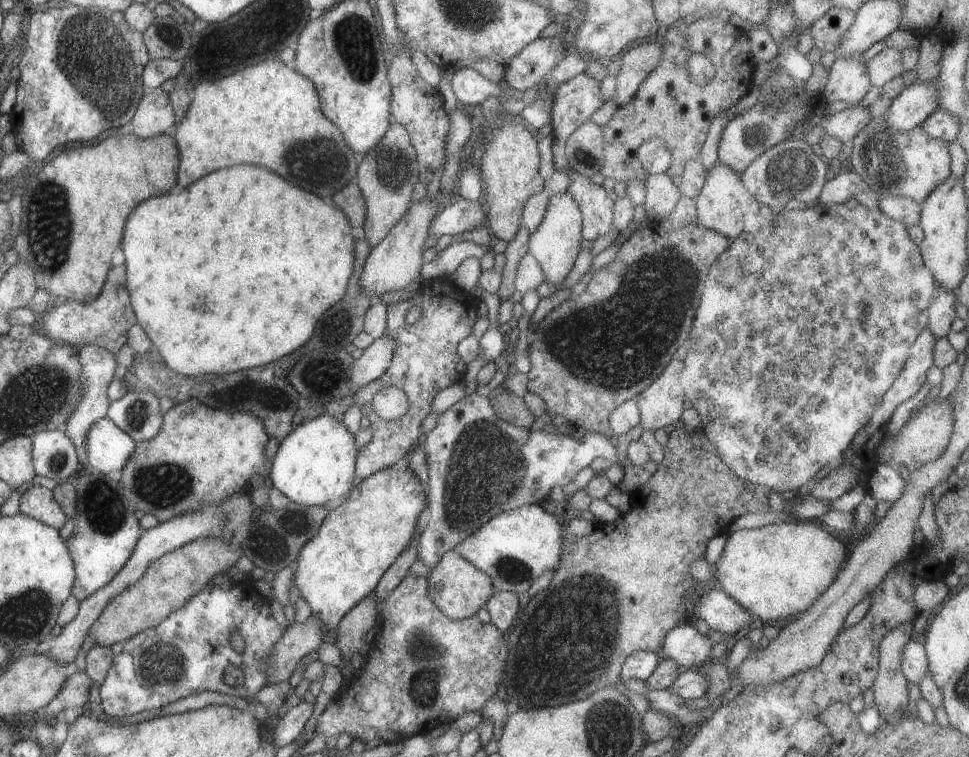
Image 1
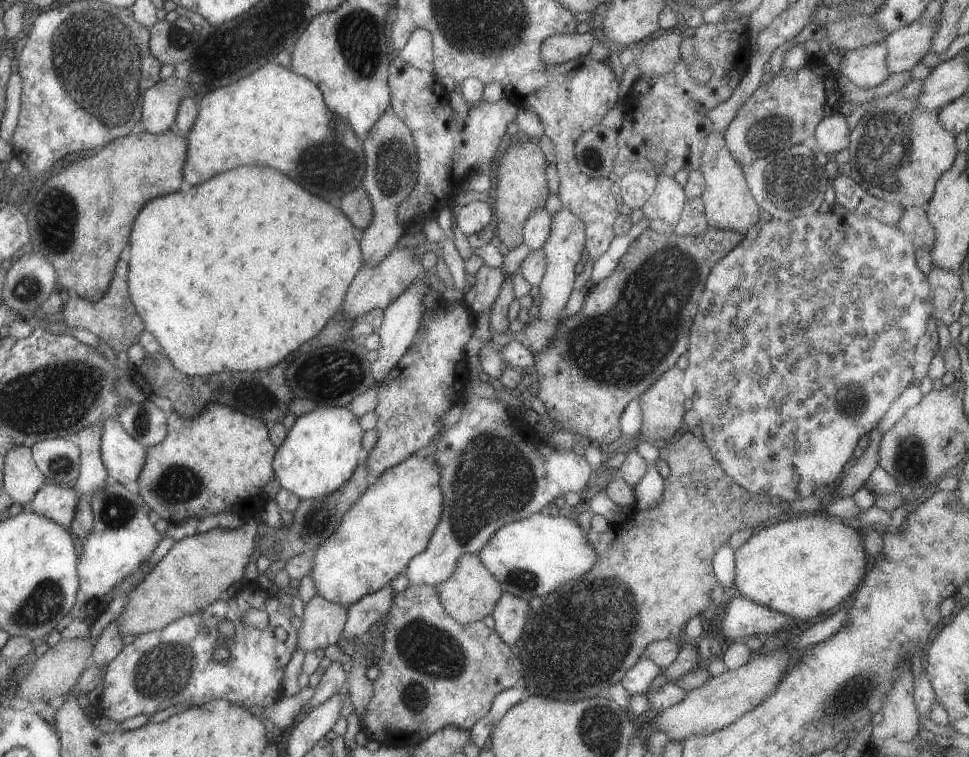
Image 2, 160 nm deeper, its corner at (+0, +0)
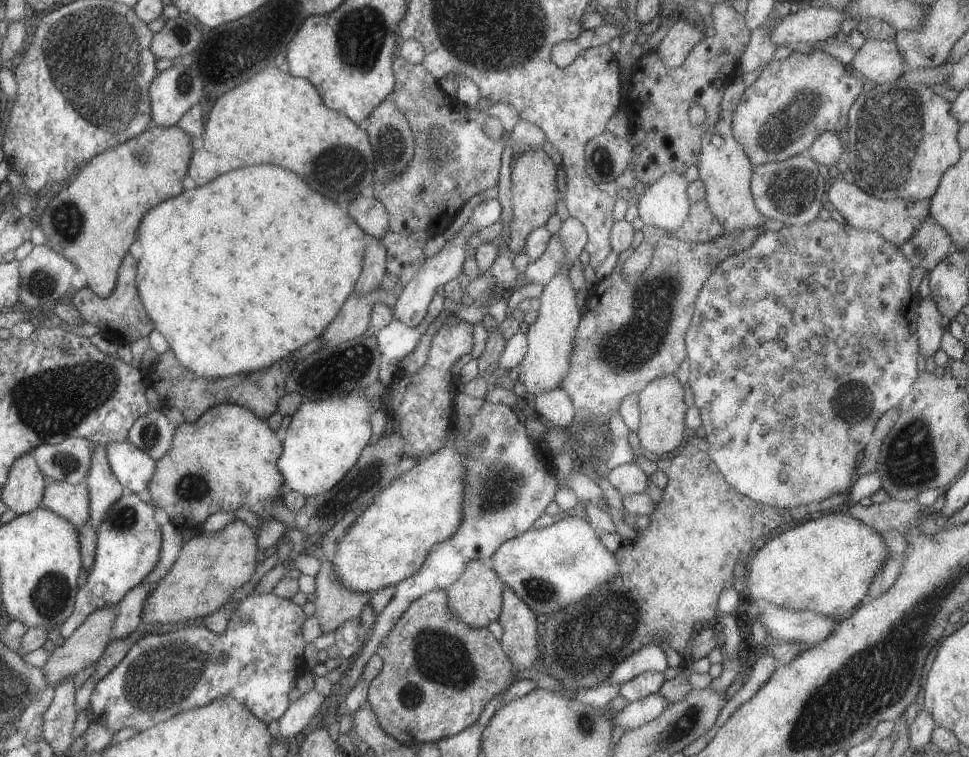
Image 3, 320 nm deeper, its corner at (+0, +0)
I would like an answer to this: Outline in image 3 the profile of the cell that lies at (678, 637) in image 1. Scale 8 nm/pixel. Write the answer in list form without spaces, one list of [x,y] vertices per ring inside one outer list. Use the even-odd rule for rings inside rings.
[[[649,643],[620,660],[608,672],[603,684],[618,686],[645,671],[662,673],[667,668],[665,654],[657,643]]]

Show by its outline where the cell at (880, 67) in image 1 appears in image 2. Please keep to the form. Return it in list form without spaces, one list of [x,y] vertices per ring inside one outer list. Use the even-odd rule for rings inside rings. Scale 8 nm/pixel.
[[[919,18],[907,26],[891,31],[886,46],[886,65],[891,73],[909,72],[930,51],[932,36],[937,32],[936,21]]]

